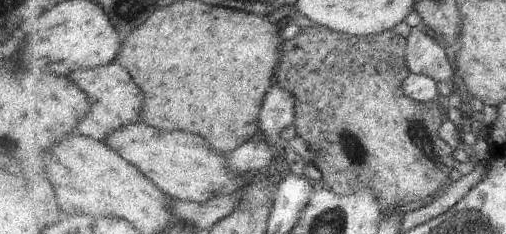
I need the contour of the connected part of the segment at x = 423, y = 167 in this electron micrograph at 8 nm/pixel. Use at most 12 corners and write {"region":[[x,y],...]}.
{"region":[[325,26],[275,81],[339,195],[384,215],[461,169],[445,110],[403,91],[407,38]]}

